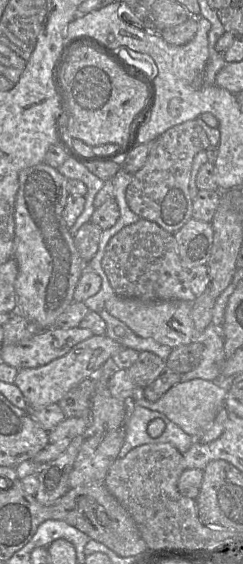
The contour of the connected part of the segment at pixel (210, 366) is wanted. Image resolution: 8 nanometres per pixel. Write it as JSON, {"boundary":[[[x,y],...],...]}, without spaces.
{"boundary":[[[210,323],[199,334],[199,340],[203,344],[202,359],[196,368],[181,374],[182,381],[196,378],[215,381],[221,375],[220,368],[226,359],[222,329]]]}

